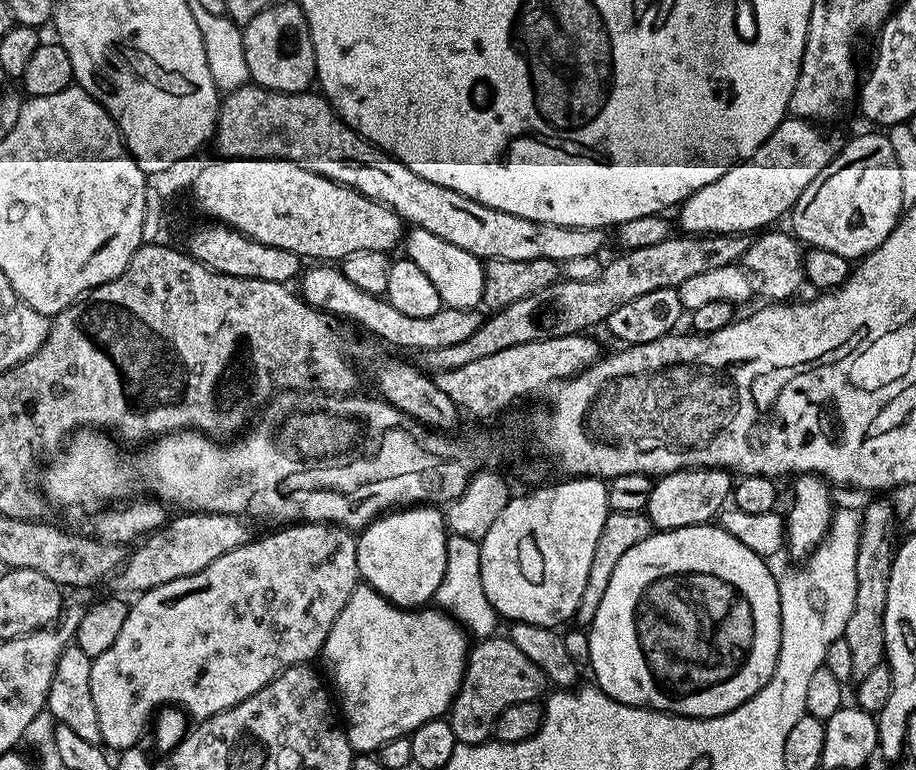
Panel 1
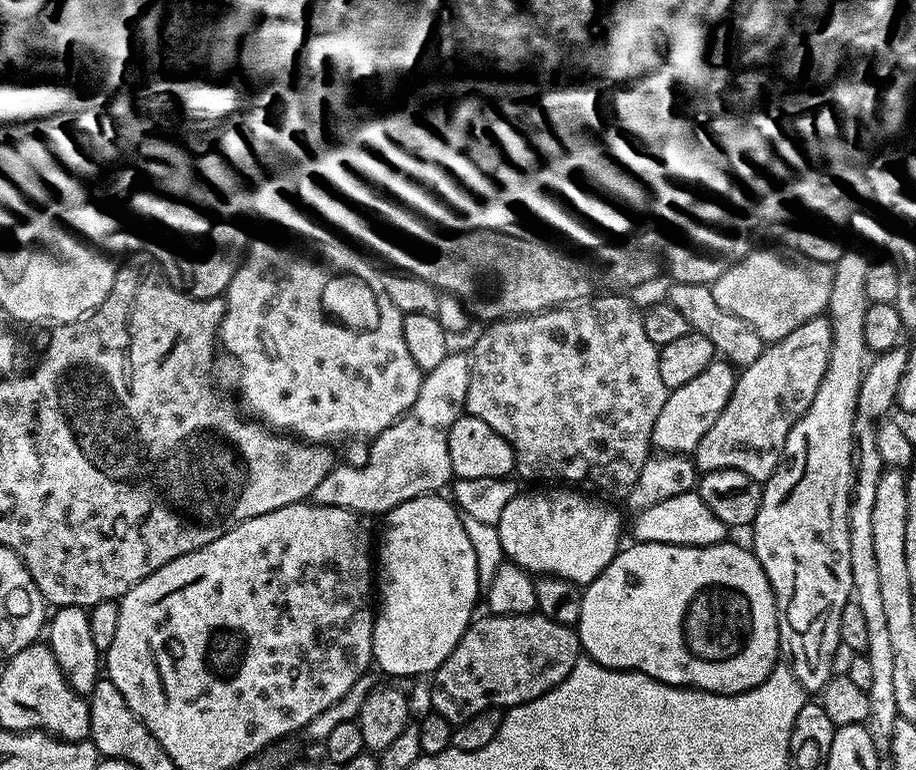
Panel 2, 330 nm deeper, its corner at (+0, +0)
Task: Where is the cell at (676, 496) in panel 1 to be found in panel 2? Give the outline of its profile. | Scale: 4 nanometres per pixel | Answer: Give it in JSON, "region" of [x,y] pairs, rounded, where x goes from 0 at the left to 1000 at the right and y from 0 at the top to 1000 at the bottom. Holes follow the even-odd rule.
{"region":[[[896,408],[884,413],[884,418],[876,418],[871,429],[862,429],[858,439],[842,443],[833,453],[831,461],[817,478],[811,479],[803,490],[803,500],[788,532],[784,538],[784,548],[771,558],[766,574],[762,574],[758,588],[760,606],[765,614],[775,610],[810,610],[819,621],[836,625],[847,609],[852,590],[856,586],[856,575],[862,558],[873,545],[873,540],[889,522],[889,512],[893,512],[893,501],[897,496],[897,486],[902,483],[905,465],[905,449],[908,448],[908,425],[903,409]]]}

